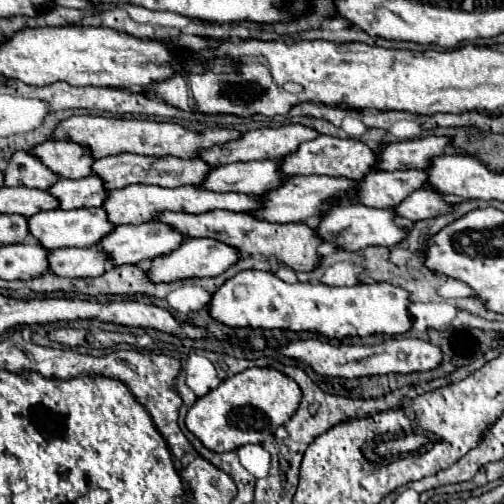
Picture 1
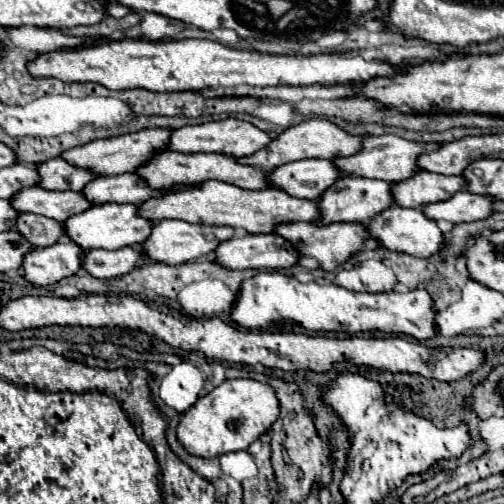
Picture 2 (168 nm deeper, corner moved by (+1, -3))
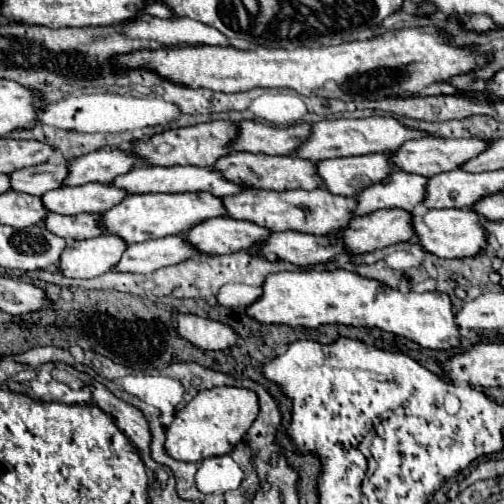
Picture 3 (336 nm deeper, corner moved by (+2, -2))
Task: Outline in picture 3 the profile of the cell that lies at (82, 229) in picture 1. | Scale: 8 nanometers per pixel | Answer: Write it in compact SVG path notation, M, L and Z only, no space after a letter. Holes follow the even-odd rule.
M206 192L184 194L130 194L122 204L104 212L104 230L108 234L122 236L128 244L146 242L152 238L164 238L172 234L184 234L186 230L202 224L204 220L226 216L226 208L220 196Z

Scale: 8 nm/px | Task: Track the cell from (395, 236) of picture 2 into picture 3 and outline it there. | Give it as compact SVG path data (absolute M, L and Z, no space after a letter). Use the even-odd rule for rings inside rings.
M430 210L424 216L414 216L414 230L420 238L420 246L440 258L470 258L478 256L486 248L486 228L482 216L474 210Z

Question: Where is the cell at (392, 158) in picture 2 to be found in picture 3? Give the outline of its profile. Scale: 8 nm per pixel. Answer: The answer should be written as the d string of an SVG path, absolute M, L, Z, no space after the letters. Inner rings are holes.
M420 138L404 142L400 150L394 152L394 164L412 174L432 178L440 172L456 170L468 160L476 158L486 150L490 142L480 138Z

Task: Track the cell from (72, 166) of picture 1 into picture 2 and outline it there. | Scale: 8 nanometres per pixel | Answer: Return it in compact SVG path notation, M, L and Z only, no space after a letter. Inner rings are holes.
M143 129L129 135L119 135L111 139L95 139L87 145L79 145L63 151L61 159L71 159L71 163L79 163L79 167L91 167L91 171L99 171L99 175L115 175L135 171L141 163L151 159L157 151L167 147L171 129Z

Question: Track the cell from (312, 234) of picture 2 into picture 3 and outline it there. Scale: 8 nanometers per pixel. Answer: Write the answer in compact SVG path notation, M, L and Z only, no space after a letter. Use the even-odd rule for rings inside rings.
M400 208L376 210L366 216L356 216L338 236L352 254L366 254L376 248L408 242L414 238L412 214Z

